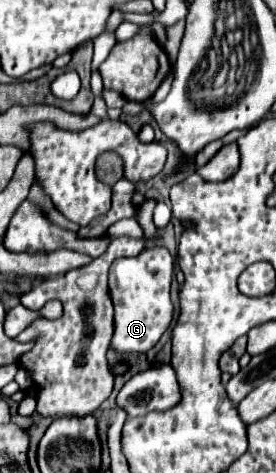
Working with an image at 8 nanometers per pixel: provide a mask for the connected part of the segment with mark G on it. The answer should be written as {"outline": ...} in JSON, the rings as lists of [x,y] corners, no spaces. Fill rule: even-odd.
{"outline":[[[153,241],[137,257],[123,257],[109,269],[109,295],[115,307],[115,335],[111,345],[119,353],[149,351],[165,333],[173,319],[169,287],[173,277],[173,257],[161,243]]]}

